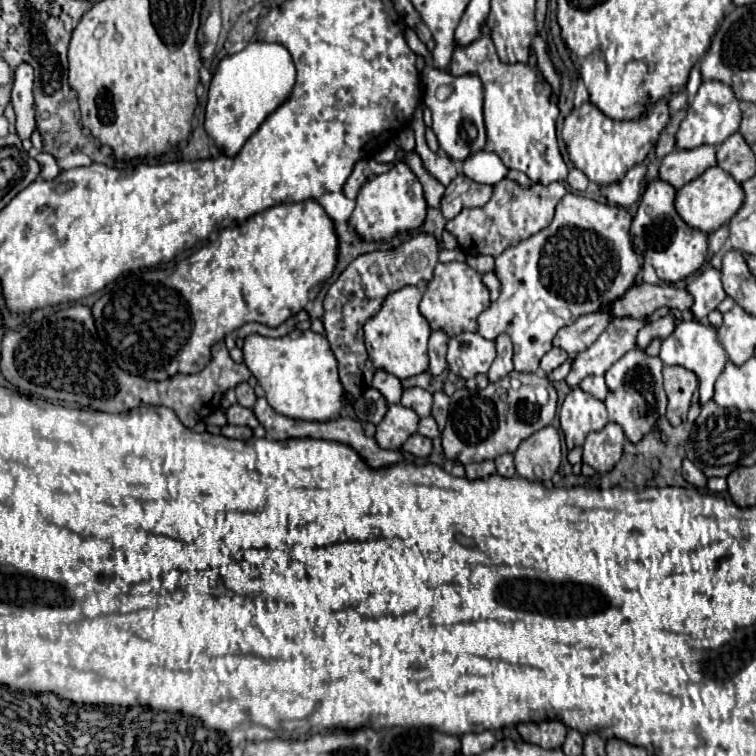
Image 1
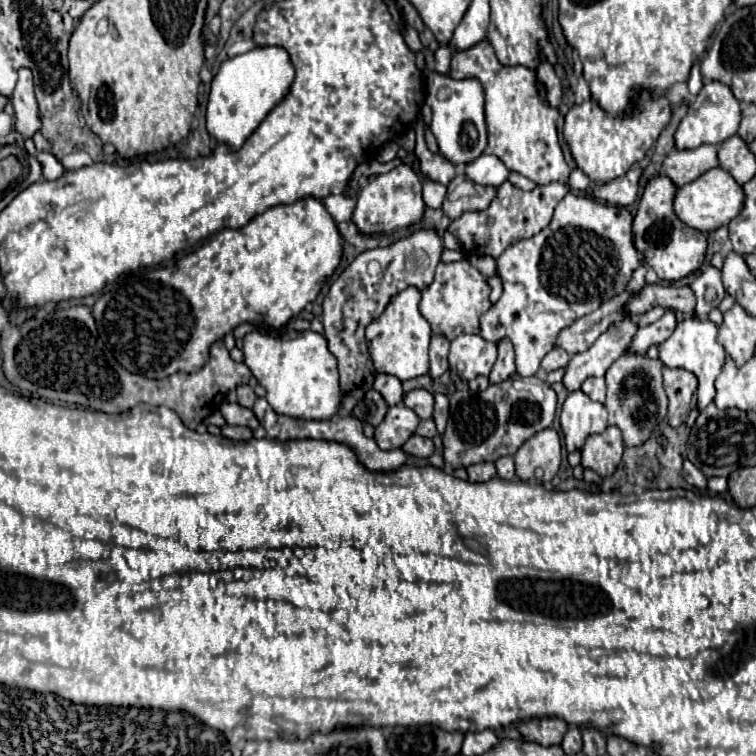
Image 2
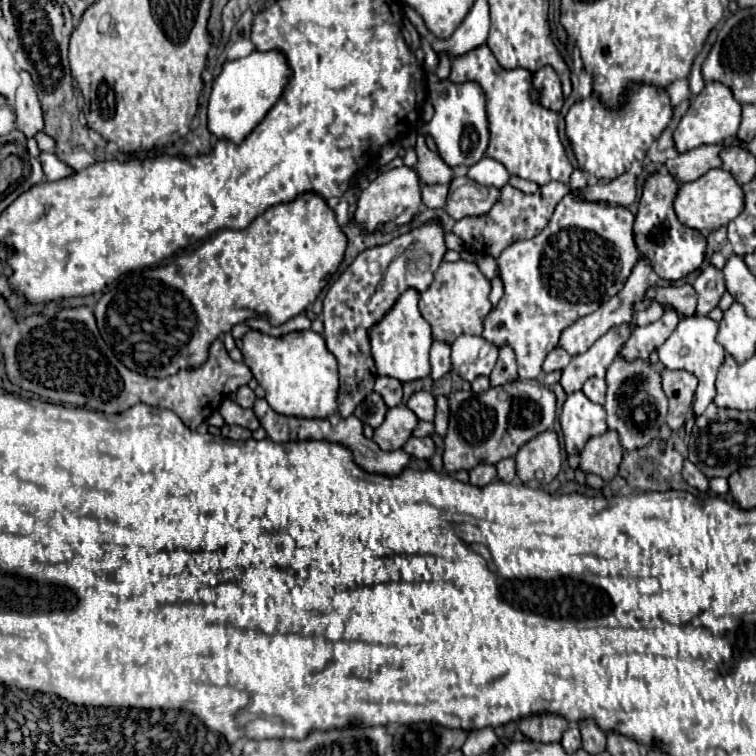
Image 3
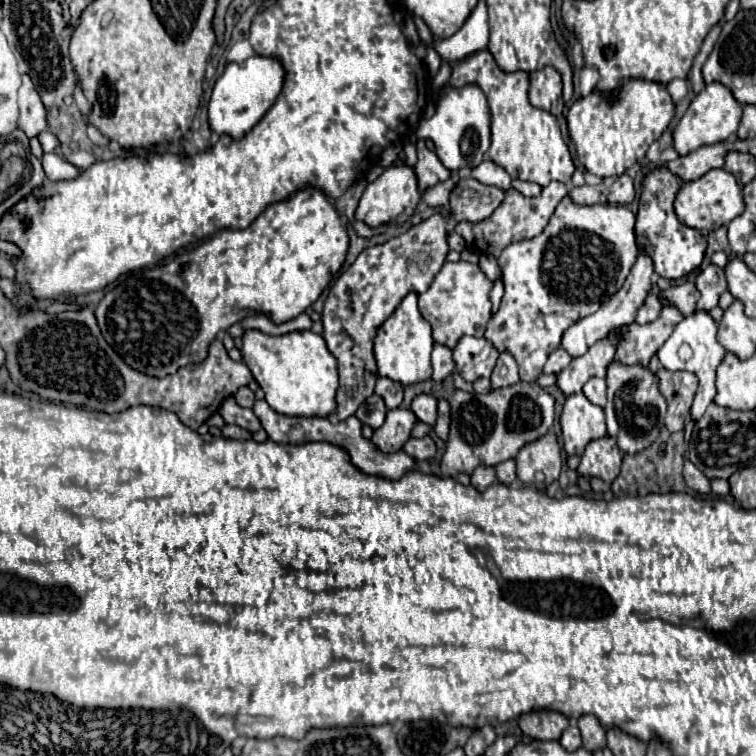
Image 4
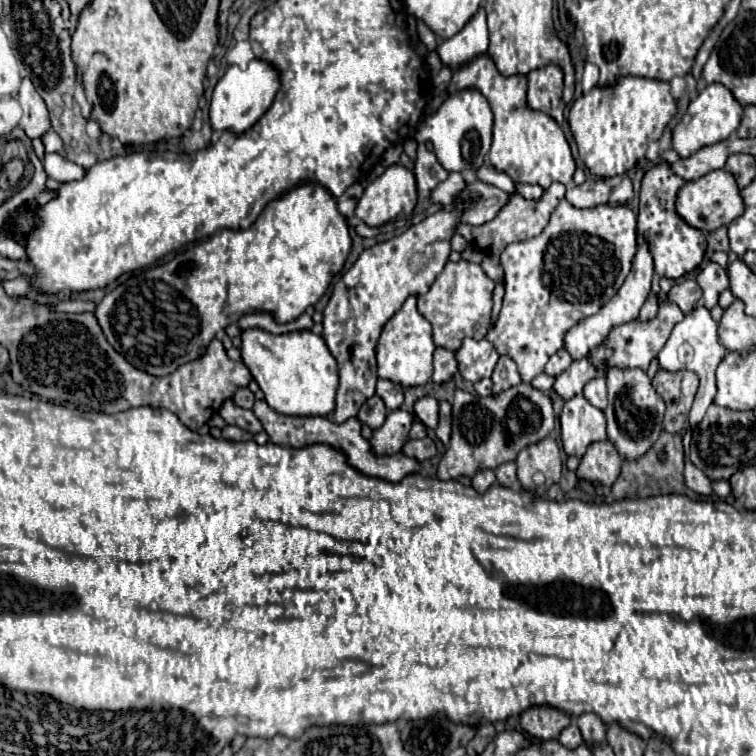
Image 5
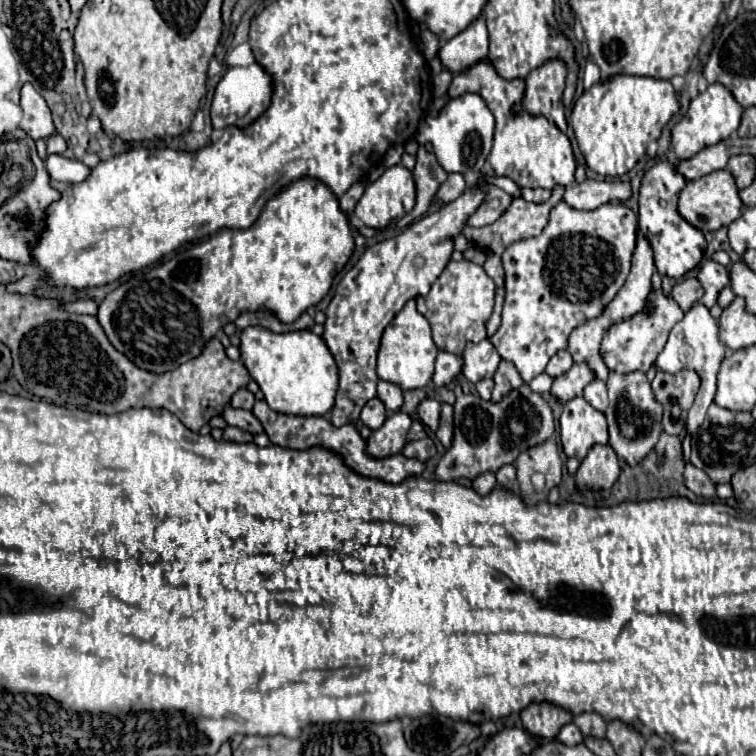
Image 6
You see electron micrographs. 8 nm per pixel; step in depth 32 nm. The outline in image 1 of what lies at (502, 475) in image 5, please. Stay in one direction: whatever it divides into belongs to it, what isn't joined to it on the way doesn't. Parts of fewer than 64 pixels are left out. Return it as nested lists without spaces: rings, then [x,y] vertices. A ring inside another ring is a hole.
[[[504,454],[504,456],[498,456],[496,460],[496,470],[500,476],[514,476],[516,474],[516,468],[514,468],[514,462],[512,462],[512,454]]]

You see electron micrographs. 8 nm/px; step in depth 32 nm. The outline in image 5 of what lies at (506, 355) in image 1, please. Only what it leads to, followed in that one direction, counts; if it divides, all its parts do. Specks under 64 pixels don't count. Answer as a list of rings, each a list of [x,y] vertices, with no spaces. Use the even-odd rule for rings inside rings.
[[[500,356],[496,368],[494,368],[494,374],[492,374],[492,392],[498,394],[506,388],[512,388],[516,384],[520,384],[520,374],[518,374],[518,368],[514,364],[514,360],[510,356]]]

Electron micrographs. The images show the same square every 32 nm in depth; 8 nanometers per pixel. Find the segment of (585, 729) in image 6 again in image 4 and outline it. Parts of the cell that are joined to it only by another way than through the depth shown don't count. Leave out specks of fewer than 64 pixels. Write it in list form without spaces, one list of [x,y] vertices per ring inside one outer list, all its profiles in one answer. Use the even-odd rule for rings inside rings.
[[[582,716],[578,720],[578,728],[582,732],[582,746],[588,752],[596,752],[606,746],[606,730],[594,716]]]

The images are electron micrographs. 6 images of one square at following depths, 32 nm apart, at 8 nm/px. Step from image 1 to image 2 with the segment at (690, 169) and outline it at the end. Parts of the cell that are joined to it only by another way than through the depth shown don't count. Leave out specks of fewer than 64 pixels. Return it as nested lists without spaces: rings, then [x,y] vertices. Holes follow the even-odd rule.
[[[698,146],[694,150],[676,150],[662,162],[662,174],[670,178],[678,188],[696,180],[706,170],[718,166],[716,146]]]

